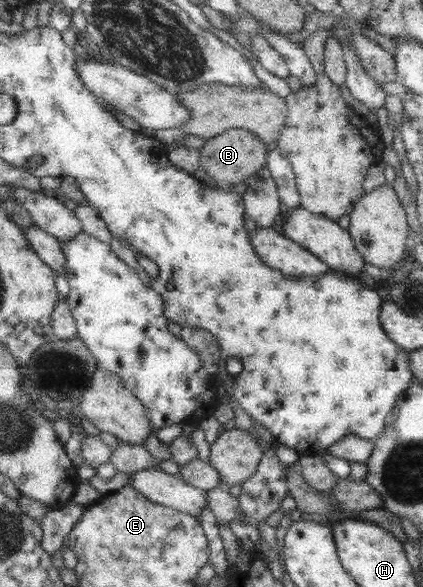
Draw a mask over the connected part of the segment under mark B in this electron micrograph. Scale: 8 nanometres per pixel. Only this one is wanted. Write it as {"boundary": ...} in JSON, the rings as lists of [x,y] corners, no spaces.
{"boundary":[[[244,129],[226,130],[216,137],[206,140],[200,149],[202,169],[228,188],[241,188],[248,177],[256,175],[267,165],[269,145],[254,132]]]}

